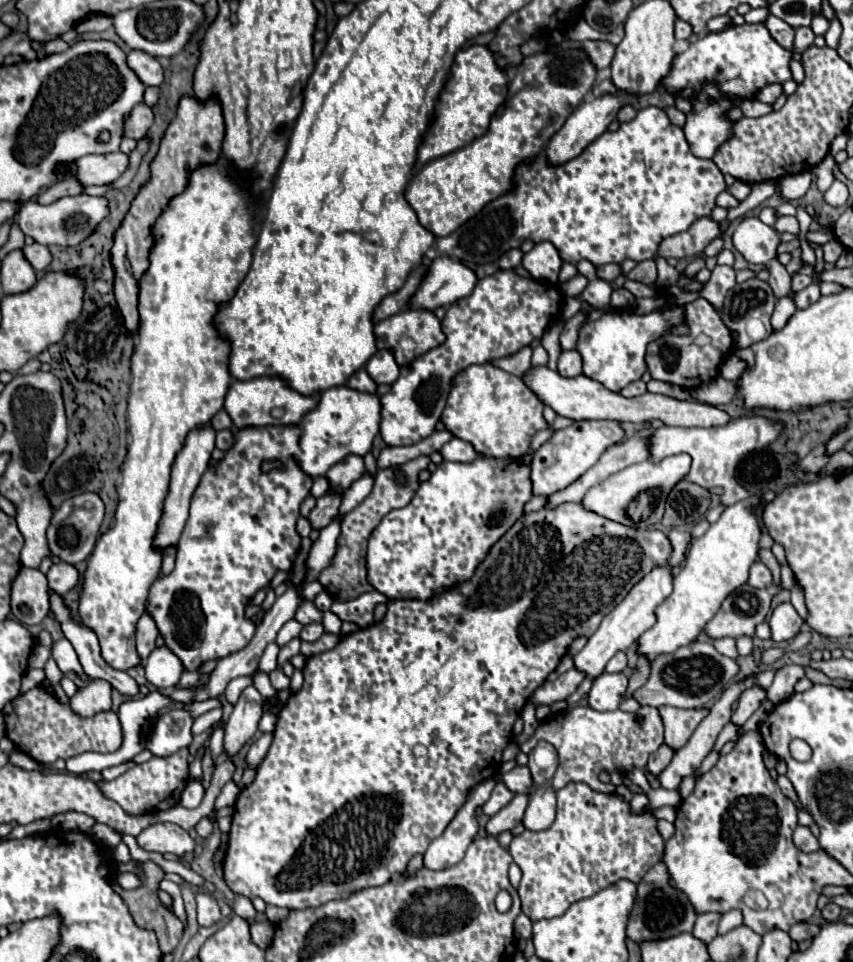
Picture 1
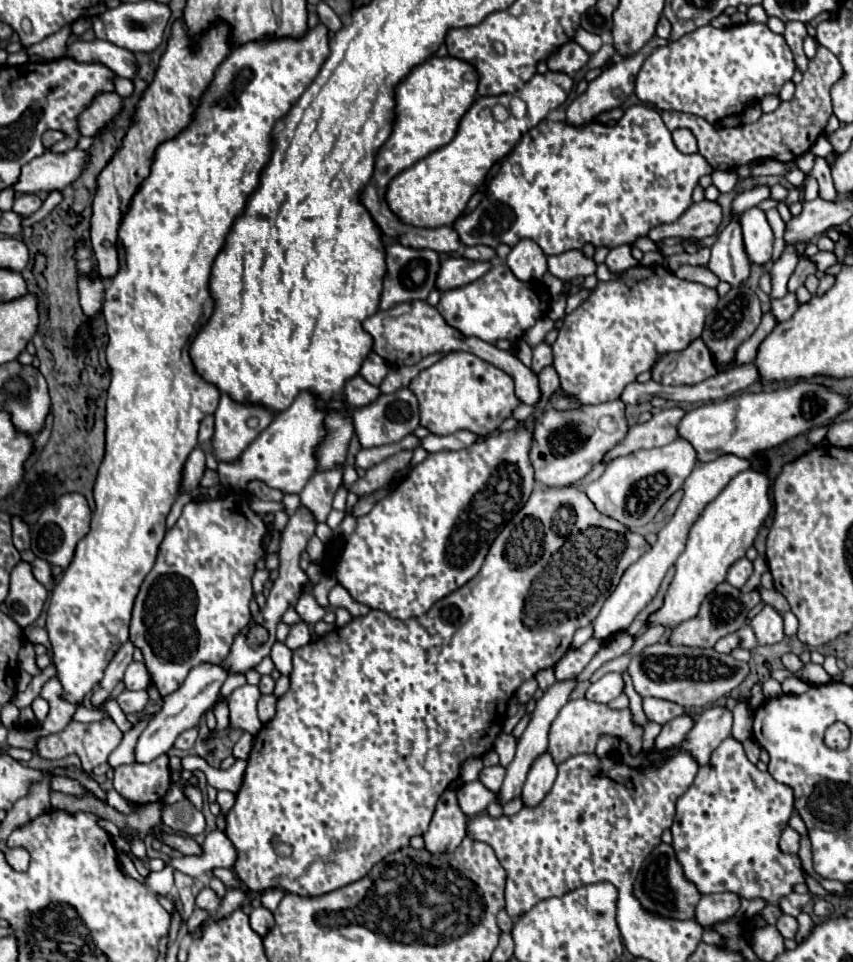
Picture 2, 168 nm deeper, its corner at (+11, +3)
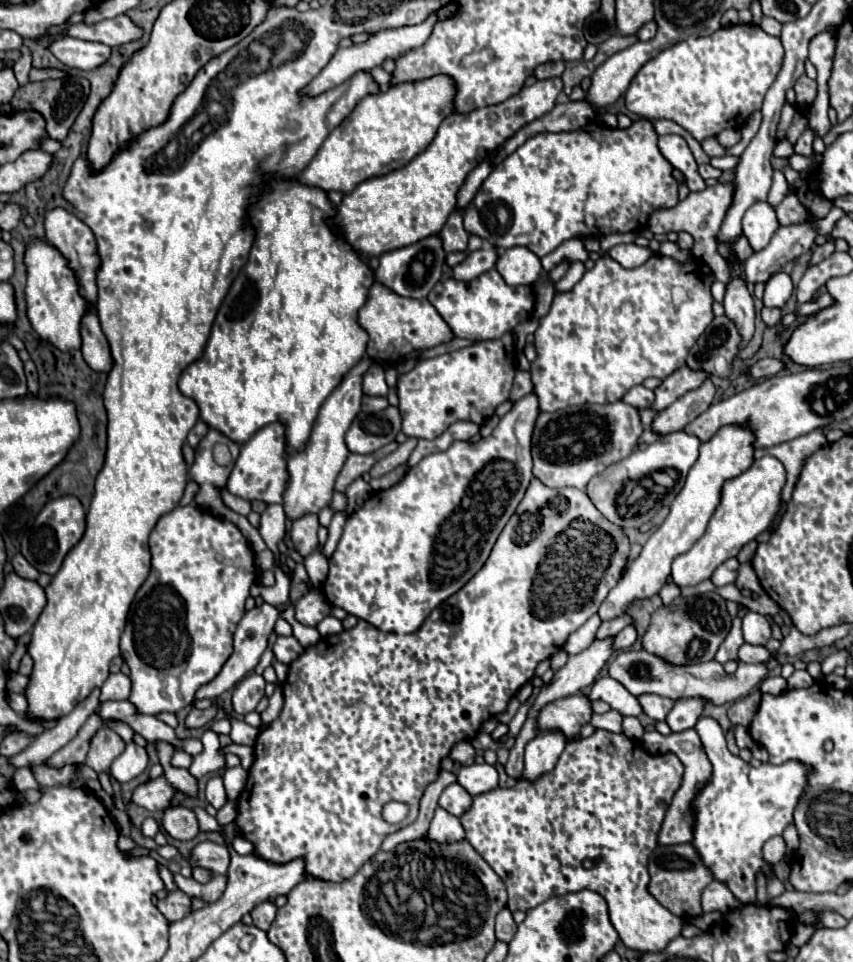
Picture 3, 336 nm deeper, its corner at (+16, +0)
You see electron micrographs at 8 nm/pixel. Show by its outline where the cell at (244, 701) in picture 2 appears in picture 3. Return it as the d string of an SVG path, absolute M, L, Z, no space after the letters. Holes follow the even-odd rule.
M248 674L244 680L238 682L238 686L234 688L234 696L232 696L232 708L236 714L248 714L256 708L256 704L260 702L260 698L264 696L264 686L266 680L262 674Z

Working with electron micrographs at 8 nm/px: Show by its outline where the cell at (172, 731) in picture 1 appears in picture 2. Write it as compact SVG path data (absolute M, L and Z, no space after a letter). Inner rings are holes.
M201 663L201 665L193 667L193 671L189 671L187 679L183 681L183 685L177 691L163 697L161 711L149 721L149 725L145 727L145 731L141 733L141 737L137 741L135 761L149 763L149 761L157 759L159 755L167 753L173 747L179 733L183 733L187 729L193 729L199 723L201 715L209 707L213 707L213 703L217 701L219 689L221 689L223 681L227 679L227 675L229 675L229 671L223 665L215 665L215 663Z

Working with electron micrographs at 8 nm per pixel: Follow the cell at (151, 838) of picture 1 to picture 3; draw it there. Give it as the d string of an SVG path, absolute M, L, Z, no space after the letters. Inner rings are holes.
M202 842L192 850L190 864L206 868L214 874L224 874L230 866L230 852L226 846L214 842Z

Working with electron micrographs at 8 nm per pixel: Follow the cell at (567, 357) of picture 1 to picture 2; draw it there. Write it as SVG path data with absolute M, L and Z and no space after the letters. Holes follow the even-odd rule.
M553 365L539 373L539 385L543 399L535 405L535 415L525 421L525 431L505 431L499 437L491 437L485 443L473 443L461 451L431 453L423 463L413 467L411 475L401 481L393 493L377 501L369 515L357 519L357 527L341 551L335 571L337 581L353 595L353 599L371 609L381 609L395 619L409 619L429 611L435 601L477 575L495 537L527 503L535 489L533 467L529 463L529 443L533 419L545 409L549 395L559 389L559 375Z

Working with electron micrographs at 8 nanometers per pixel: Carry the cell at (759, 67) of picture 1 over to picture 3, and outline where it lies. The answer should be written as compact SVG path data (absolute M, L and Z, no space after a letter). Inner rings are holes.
M724 26L710 36L678 42L646 62L624 94L626 108L646 120L672 120L702 142L724 128L742 128L748 116L760 110L782 58L780 38L766 34L760 26Z

